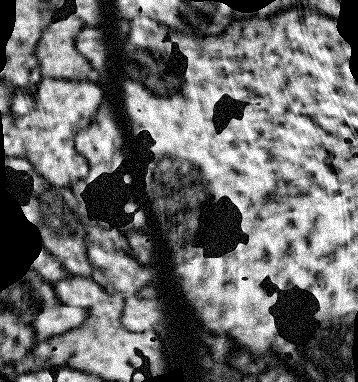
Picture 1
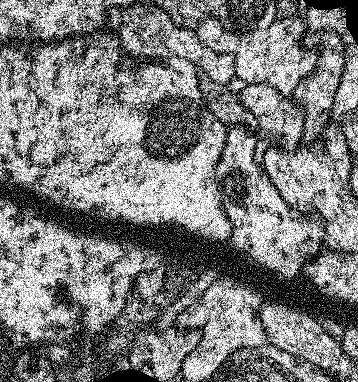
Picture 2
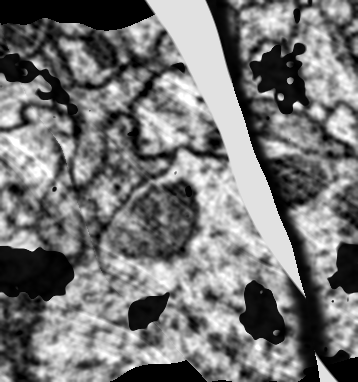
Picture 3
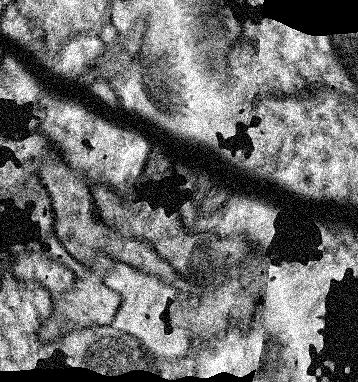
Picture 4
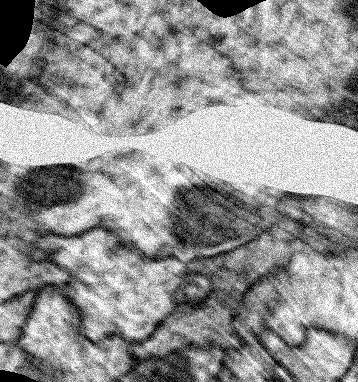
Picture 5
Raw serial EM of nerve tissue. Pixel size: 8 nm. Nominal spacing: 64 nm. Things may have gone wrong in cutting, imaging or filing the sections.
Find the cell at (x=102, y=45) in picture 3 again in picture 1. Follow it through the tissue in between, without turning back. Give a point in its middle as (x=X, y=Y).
(x=62, y=228)

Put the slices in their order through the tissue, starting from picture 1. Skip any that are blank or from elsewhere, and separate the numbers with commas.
1, 5, 3, 4, 2

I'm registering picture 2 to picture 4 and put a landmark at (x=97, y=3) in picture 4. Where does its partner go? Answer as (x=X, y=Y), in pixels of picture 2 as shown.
(x=252, y=53)

